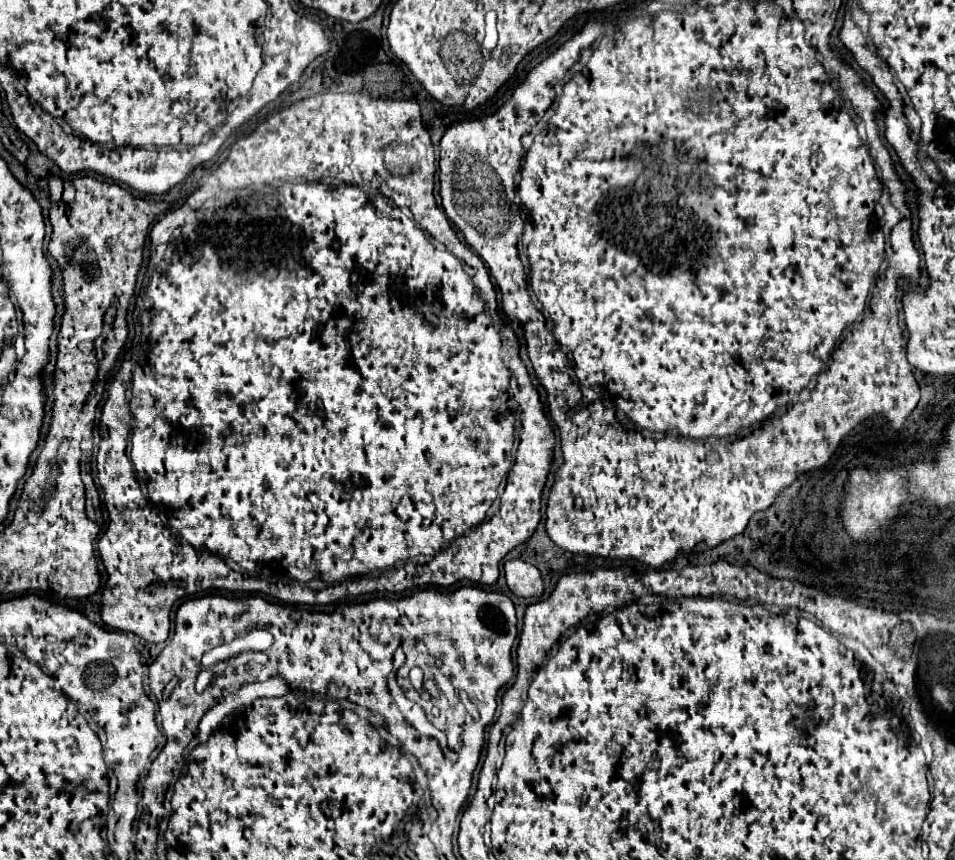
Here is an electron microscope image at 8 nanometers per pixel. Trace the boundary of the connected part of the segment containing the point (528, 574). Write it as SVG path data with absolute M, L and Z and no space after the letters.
M507 561L505 579L513 595L517 597L539 597L543 593L543 579L535 565L525 561Z

